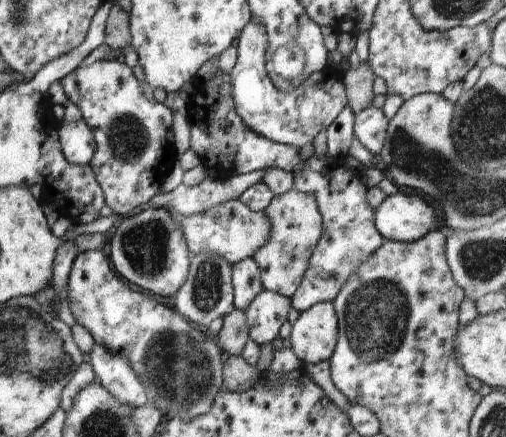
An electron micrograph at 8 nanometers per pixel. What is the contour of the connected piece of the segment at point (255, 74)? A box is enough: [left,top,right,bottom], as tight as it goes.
[229,19,347,149]

